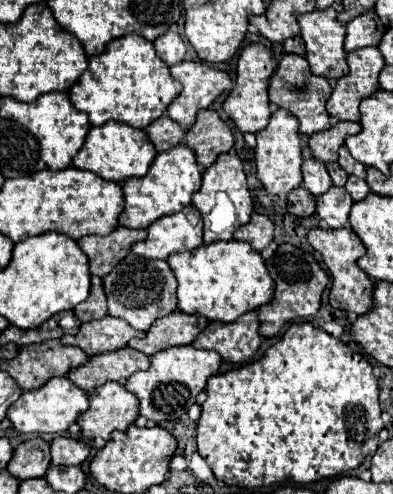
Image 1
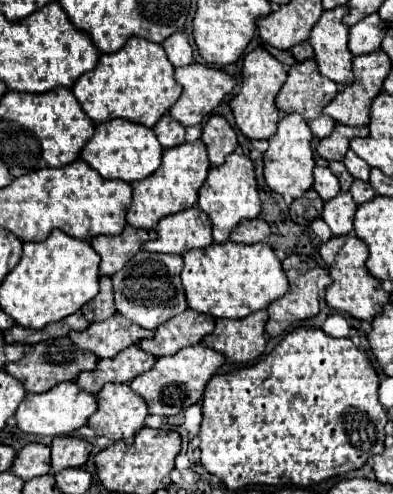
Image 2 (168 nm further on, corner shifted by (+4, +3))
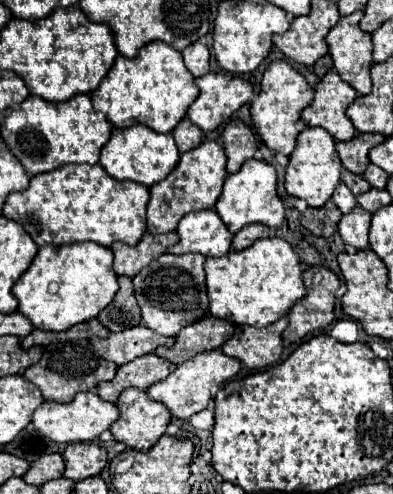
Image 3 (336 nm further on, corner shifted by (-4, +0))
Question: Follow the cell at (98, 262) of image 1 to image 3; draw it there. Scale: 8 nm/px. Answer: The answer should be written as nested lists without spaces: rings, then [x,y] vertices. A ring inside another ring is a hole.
[[[146,232],[136,246],[126,246],[126,244],[114,242],[110,246],[110,250],[114,254],[114,272],[118,276],[130,276],[130,278],[136,276],[156,256],[164,254],[172,244],[176,244],[176,240],[178,240],[176,232],[156,234],[156,236]]]

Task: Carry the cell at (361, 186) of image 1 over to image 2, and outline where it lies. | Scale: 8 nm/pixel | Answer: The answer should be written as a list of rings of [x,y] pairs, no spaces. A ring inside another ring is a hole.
[[[358,179],[352,183],[350,193],[352,193],[352,197],[354,197],[354,201],[358,205],[362,205],[362,203],[366,203],[366,201],[370,201],[370,199],[376,197],[376,191],[372,189],[372,185],[366,183],[366,181],[358,181]]]

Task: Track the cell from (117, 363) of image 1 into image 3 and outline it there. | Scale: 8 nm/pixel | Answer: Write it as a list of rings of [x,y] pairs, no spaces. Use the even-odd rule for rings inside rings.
[[[144,354],[128,364],[118,366],[116,376],[108,382],[100,382],[96,386],[96,392],[102,400],[116,402],[124,388],[136,386],[136,388],[146,390],[150,384],[166,378],[174,368],[176,366],[172,362],[168,362],[156,354]]]

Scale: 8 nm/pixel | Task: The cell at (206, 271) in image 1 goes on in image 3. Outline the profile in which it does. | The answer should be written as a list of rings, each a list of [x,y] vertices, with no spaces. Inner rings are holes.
[[[264,238],[240,252],[228,252],[222,258],[206,258],[206,292],[210,314],[232,324],[264,326],[288,314],[292,304],[306,292],[302,284],[300,258],[282,238]]]

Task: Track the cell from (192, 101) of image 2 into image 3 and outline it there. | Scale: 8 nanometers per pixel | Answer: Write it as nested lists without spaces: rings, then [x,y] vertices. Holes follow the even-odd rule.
[[[208,72],[194,80],[200,94],[188,108],[188,118],[202,130],[210,132],[226,122],[242,104],[252,100],[254,88],[250,82],[234,74]]]

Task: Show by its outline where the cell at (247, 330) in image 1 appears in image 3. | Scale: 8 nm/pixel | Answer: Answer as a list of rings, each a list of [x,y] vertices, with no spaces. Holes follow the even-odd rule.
[[[280,318],[264,328],[236,326],[234,336],[226,340],[220,350],[232,358],[238,358],[250,370],[262,370],[272,366],[282,356],[282,330],[288,326],[288,318]]]

